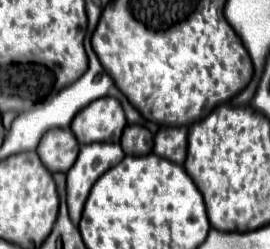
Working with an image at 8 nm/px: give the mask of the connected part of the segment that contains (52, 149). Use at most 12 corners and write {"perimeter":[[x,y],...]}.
{"perimeter":[[70,128],[48,130],[38,154],[48,172],[68,172],[78,158]]}

